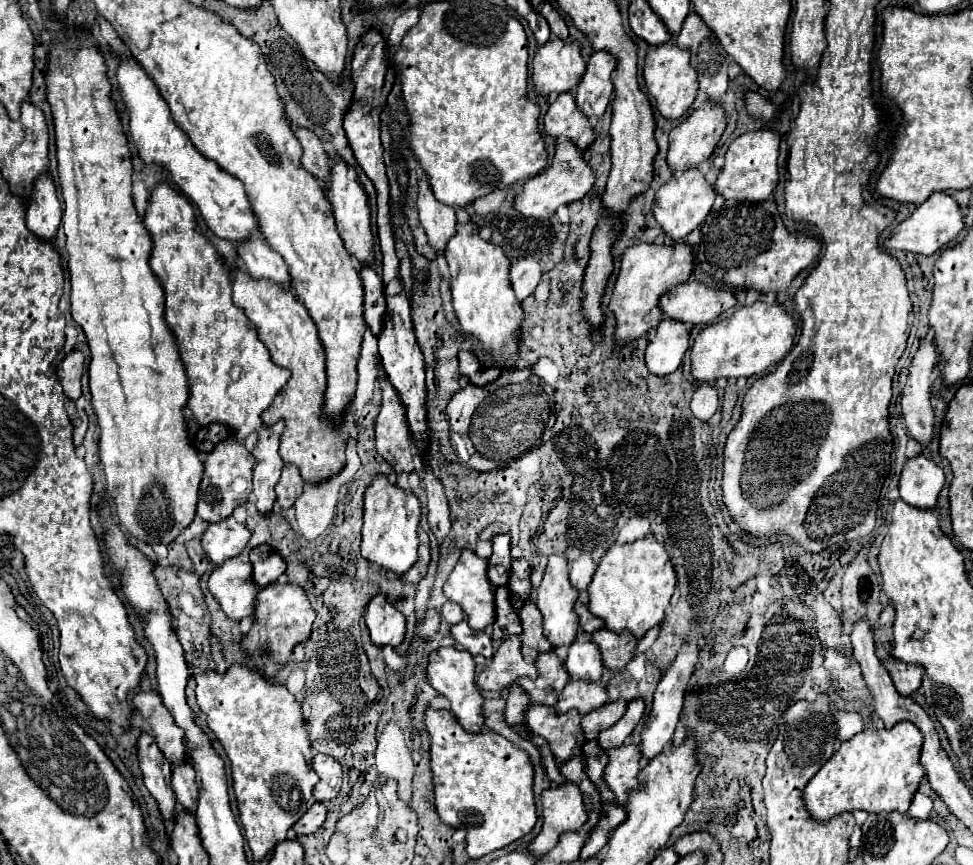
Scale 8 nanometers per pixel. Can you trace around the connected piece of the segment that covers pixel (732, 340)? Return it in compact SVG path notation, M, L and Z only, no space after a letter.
M756 300L752 306L744 306L730 318L716 324L708 324L694 340L690 350L690 372L698 384L714 384L718 378L750 378L754 374L768 372L776 366L794 346L796 324L778 304L766 304Z

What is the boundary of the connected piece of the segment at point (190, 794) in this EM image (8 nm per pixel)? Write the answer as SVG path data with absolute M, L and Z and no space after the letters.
M172 766L172 788L176 794L178 804L184 810L194 810L196 808L196 798L198 798L198 788L194 782L194 768L188 766Z

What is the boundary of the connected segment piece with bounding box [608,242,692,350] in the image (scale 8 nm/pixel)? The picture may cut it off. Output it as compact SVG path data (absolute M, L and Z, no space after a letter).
M684 242L676 244L640 244L632 246L622 254L620 260L620 272L614 284L610 310L616 316L614 326L614 350L620 350L624 342L632 342L632 338L644 336L650 328L656 328L662 320L662 312L658 310L658 298L672 290L672 286L678 286L688 280L692 272L692 252L690 246Z

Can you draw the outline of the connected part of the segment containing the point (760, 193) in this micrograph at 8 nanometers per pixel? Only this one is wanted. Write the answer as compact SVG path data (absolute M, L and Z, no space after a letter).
M756 130L738 136L726 150L724 166L712 184L716 194L726 200L766 200L778 184L778 144L780 136L772 130Z

